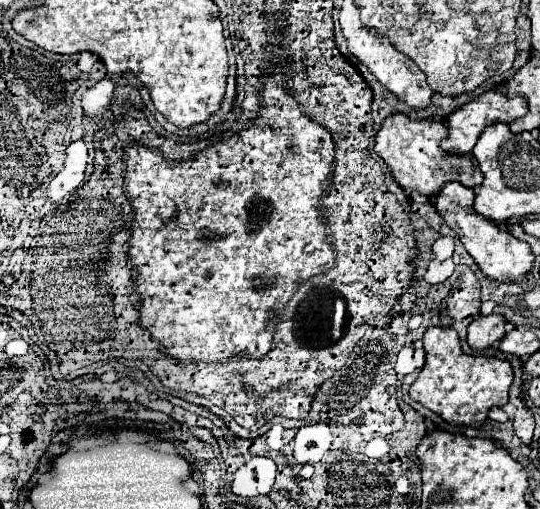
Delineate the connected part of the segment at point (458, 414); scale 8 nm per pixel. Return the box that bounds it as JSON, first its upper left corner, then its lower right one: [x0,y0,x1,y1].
[409,327,513,427]

